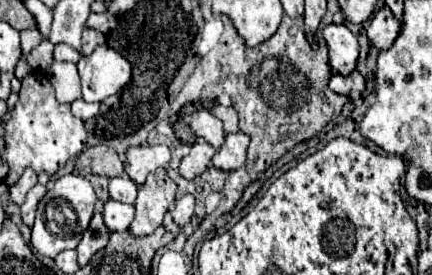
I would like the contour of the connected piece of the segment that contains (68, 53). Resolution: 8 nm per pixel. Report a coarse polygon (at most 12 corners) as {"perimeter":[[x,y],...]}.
{"perimeter":[[55,45],[55,61],[77,63],[81,55],[69,45]]}

